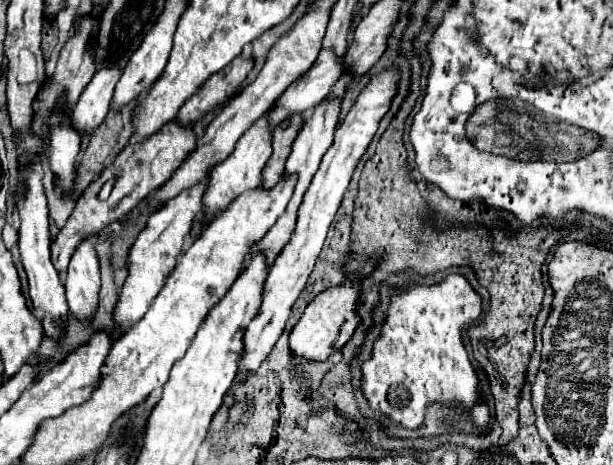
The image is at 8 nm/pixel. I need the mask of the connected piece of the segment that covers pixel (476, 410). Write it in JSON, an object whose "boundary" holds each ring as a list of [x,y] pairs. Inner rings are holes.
{"boundary":[[[451,274],[447,276],[445,282],[435,284],[431,288],[411,286],[407,292],[395,294],[393,306],[389,308],[387,324],[383,326],[383,336],[374,343],[371,359],[361,366],[360,389],[365,394],[365,398],[369,400],[369,406],[377,412],[391,416],[395,422],[399,422],[405,428],[417,428],[423,422],[423,412],[427,404],[457,402],[471,410],[471,418],[475,426],[483,432],[489,426],[491,416],[489,416],[489,408],[479,404],[479,392],[477,392],[479,380],[467,358],[467,352],[461,340],[461,328],[465,324],[475,322],[479,314],[481,314],[481,298],[473,292],[469,282],[461,274]]]}

